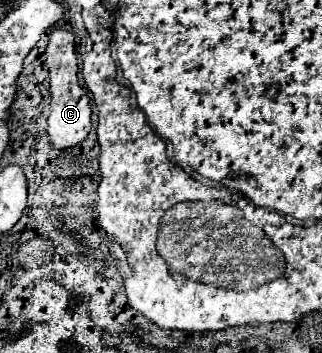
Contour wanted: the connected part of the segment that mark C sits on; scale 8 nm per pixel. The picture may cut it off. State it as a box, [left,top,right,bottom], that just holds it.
[46,28,92,150]

